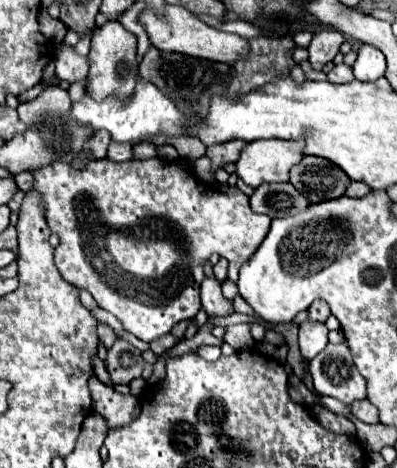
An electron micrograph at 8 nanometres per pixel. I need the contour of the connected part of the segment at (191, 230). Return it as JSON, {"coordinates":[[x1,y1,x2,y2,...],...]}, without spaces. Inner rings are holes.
{"coordinates":[[104,158,104,160,92,160,92,162,88,162,82,170,76,170,76,168,72,168,70,164,64,164,64,162,52,162,50,166,44,166,42,170,36,170,34,172,34,188,42,194,50,230,60,238,60,244,56,246,56,252,54,252,54,262,56,262,56,268,60,270,62,278,66,282,70,282,74,288,88,290,94,296,94,300,98,302,100,308,112,312,124,324,124,328,130,334,134,334,136,338,140,338,144,342,152,342,152,340,160,338,160,336,168,334,174,324,178,324,182,320,190,320,190,318,196,316,196,312,200,310,200,282,204,278,204,270,202,268,204,268,204,262,210,260,210,256,214,252,229,261,229,275,227,275,227,280,236,282,238,280,240,266,258,250,258,246,262,244,262,240,266,238,266,234,270,230,270,218,264,216,264,214,252,212,252,208,248,204,248,196,242,190,238,190,236,186,230,186,230,190,226,190,226,192,216,192,208,184,202,184,200,180,196,180,194,176,190,176,184,170,182,164,168,162,168,160,160,160,160,158,128,160,128,162,112,162,112,160,106,160],[98,262,112,262,112,264,116,264,114,266,114,272,102,276,96,270,96,266,94,266]]}

